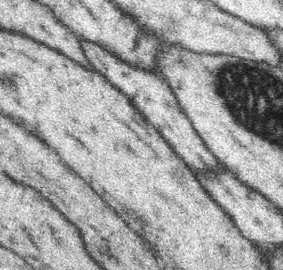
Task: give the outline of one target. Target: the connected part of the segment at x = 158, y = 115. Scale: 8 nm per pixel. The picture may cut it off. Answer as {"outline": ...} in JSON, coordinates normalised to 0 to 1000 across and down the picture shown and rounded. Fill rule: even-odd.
{"outline":[[[283,148],[293,200],[325,237],[332,259],[357,270],[406,326],[463,367],[470,393],[548,470],[548,481],[604,537],[625,578],[636,578],[682,637],[795,626],[792,607],[781,607],[724,541],[675,448],[640,407],[594,304],[562,267],[463,241],[463,233],[420,219],[378,181],[357,178],[314,148]]]}

